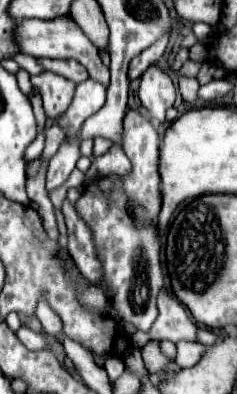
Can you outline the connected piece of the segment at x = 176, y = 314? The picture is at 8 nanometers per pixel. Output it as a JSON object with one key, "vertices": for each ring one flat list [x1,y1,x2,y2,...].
{"vertices":[[166,288,160,290,158,294,158,318,154,326,148,332,138,330,132,337,133,346,142,348,150,340,170,340,170,342,180,342,180,340,196,340,196,324,186,312,186,308,166,292]]}

